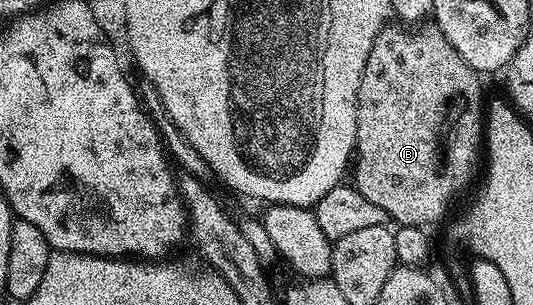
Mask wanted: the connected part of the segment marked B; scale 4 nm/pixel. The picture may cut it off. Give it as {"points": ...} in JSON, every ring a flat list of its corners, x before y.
{"points":[[399,23,388,24,379,32,373,47,369,51,369,59,365,59,365,71,359,80,359,90,357,91,357,139,355,140,355,151,353,154,353,173,355,178,353,184,369,203,376,204,387,213,388,218,396,226,417,225,428,227,435,225,451,209,451,204,455,201,455,196,466,187,471,181,471,176,475,173,475,160,480,160,481,146,485,141,485,100,483,101,483,85,480,74,476,73,461,55,445,39,445,35,434,24,428,23,420,33,410,33,410,28,404,27]]}

